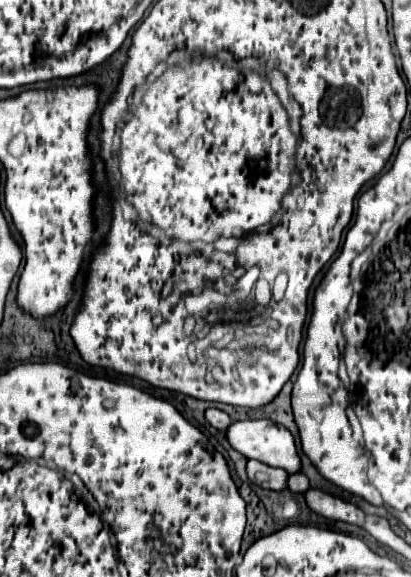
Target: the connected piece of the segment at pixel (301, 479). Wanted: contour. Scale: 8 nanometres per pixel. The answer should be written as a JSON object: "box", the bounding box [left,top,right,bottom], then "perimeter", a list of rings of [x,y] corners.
{"box":[289,474,309,494],"perimeter":[[[291,474],[289,476],[289,490],[293,492],[299,492],[299,494],[305,494],[309,490],[309,478],[305,474]]]}

